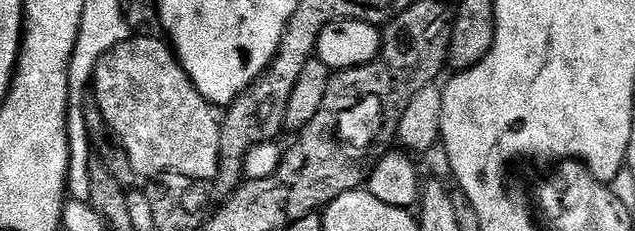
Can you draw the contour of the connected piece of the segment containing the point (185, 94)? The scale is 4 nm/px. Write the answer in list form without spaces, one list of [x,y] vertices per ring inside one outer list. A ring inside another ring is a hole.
[[[133,34],[129,40],[107,50],[94,67],[91,96],[96,100],[105,127],[112,139],[124,150],[132,166],[141,178],[162,176],[164,172],[187,174],[187,178],[213,182],[218,179],[219,138],[221,120],[216,116],[214,105],[205,101],[191,78],[181,69],[172,47],[164,39]]]

